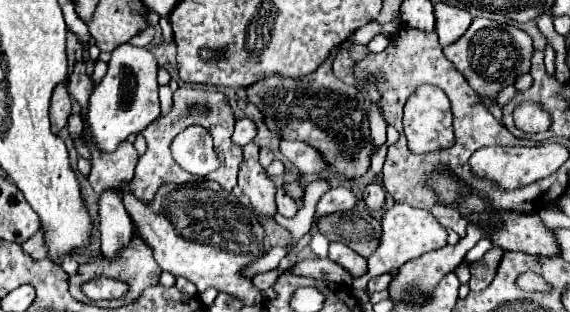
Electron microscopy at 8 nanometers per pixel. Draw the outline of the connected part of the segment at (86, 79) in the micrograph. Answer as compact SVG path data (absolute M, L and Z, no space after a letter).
M76 62L76 64L74 64L74 70L72 70L72 74L68 76L68 80L66 80L66 88L68 88L70 96L80 104L80 108L82 108L80 114L82 114L82 118L84 118L84 112L86 112L88 100L90 100L90 94L92 94L92 90L94 90L94 82L92 82L90 76L86 74L84 62Z

